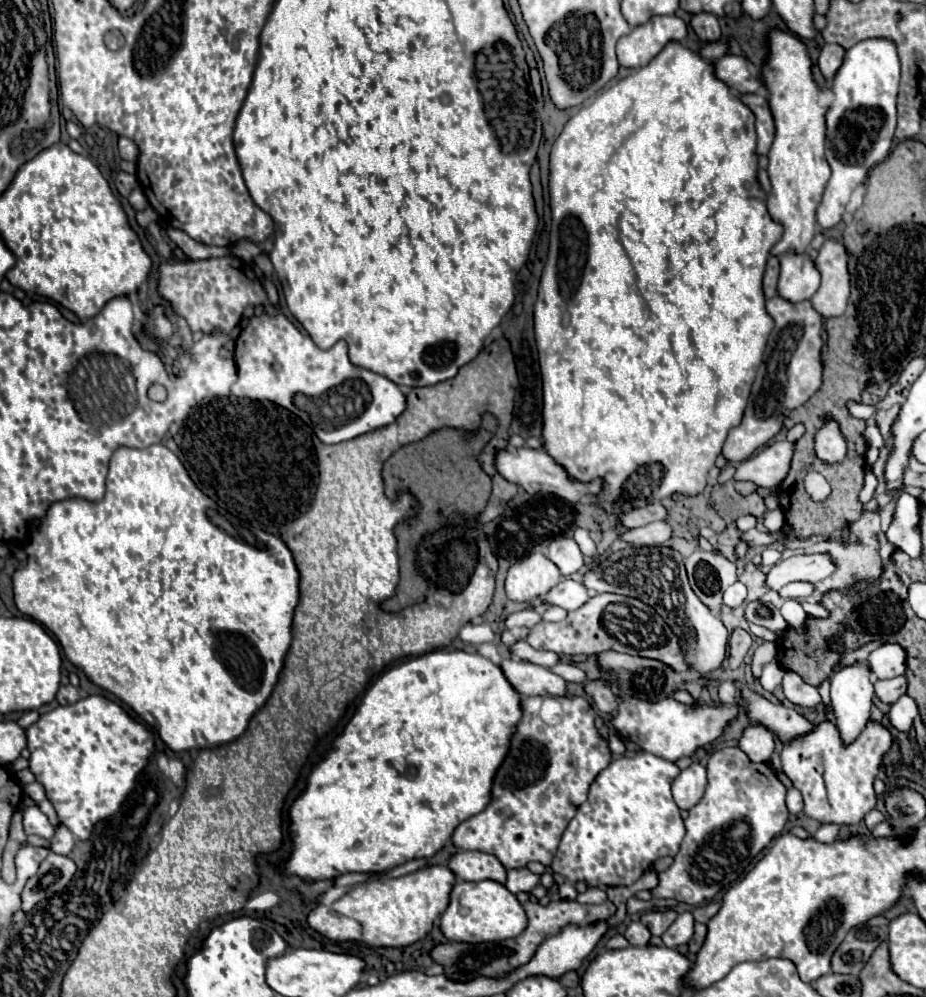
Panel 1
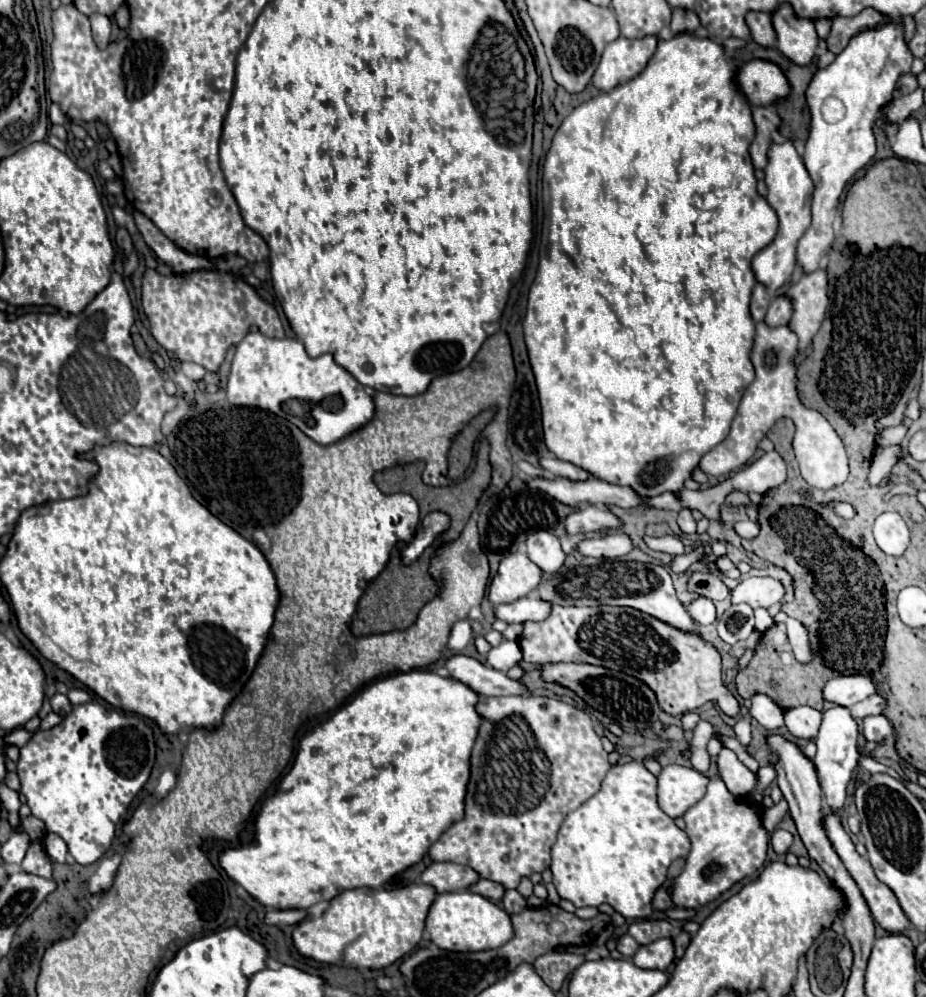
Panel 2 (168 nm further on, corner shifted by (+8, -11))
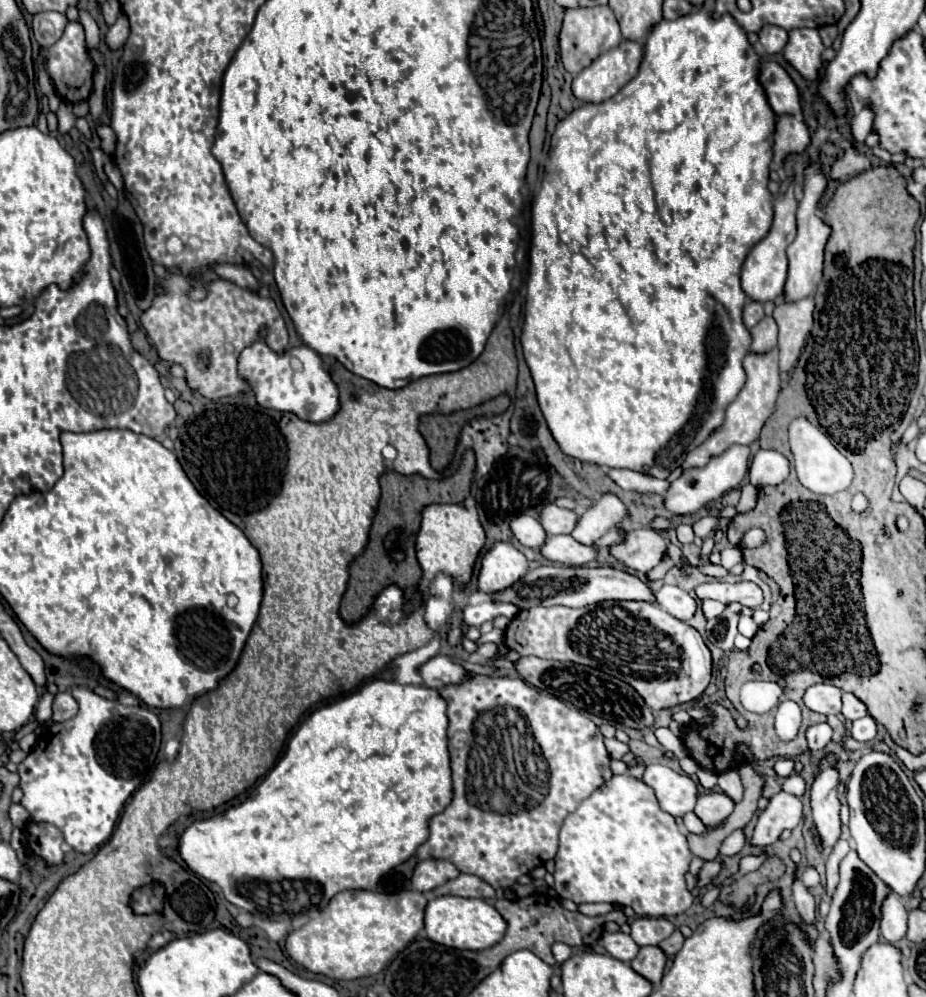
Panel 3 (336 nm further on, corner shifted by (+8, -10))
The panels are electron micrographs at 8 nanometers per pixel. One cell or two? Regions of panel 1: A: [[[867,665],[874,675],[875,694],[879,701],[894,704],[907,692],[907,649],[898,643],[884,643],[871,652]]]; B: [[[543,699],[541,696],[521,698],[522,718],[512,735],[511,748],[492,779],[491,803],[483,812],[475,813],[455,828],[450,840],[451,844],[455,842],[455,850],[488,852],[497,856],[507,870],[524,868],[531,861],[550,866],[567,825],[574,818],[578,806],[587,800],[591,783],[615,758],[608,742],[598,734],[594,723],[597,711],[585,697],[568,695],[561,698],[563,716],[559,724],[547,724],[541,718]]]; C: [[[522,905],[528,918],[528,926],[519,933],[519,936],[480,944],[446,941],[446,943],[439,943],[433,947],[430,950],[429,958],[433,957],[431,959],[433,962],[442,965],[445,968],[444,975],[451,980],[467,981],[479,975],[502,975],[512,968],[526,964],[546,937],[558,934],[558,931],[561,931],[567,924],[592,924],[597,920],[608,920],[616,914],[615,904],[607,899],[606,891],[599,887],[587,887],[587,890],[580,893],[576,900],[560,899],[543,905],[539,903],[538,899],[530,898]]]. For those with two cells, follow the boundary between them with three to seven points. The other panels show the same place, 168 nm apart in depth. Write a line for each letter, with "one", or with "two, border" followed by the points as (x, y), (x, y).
A: two, border (904, 675), (901, 674), (884, 679), (875, 678)
B: one
C: two, border (576, 900), (582, 903), (600, 903), (607, 900)

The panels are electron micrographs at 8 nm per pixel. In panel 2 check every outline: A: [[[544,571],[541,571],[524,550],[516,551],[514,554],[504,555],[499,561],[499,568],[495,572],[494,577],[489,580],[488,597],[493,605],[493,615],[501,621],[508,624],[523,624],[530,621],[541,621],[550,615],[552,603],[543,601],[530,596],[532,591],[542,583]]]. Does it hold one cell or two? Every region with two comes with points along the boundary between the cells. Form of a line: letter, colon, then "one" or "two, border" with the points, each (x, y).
A: two, border (528, 595), (517, 598), (512, 602), (502, 602), (493, 606)

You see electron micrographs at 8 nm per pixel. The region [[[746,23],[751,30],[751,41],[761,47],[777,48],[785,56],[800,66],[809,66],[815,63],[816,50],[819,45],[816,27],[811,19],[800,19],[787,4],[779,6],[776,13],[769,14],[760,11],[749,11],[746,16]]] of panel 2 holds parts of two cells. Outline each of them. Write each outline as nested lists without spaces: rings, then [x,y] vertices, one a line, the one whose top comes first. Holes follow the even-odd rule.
[[[787,4],[779,6],[777,12],[772,14],[772,19],[777,35],[775,48],[786,60],[800,66],[815,63],[820,38],[814,22],[797,17]]]
[[[749,11],[746,16],[746,23],[751,30],[751,41],[761,47],[774,48],[777,35],[773,27],[772,14],[760,11]]]

